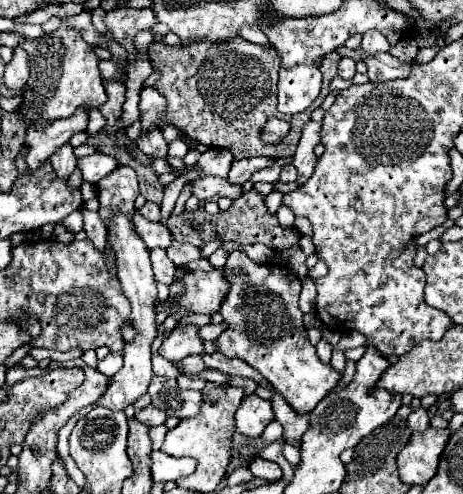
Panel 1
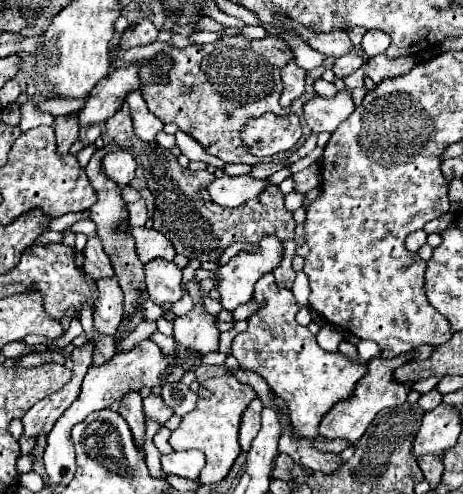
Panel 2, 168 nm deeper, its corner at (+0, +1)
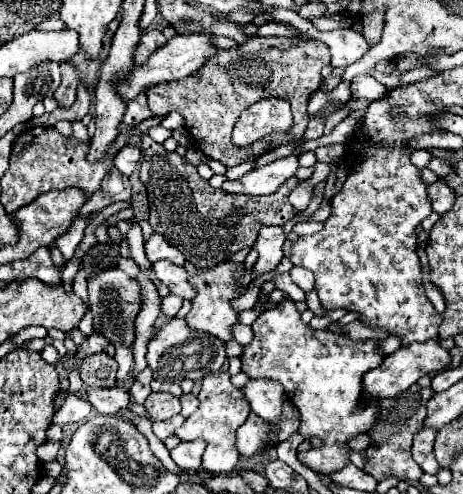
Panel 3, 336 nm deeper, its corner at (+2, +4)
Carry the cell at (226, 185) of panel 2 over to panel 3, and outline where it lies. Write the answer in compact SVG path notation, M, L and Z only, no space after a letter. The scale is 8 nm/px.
M290 155L242 175L236 181L224 181L222 191L244 195L272 195L298 169L298 157Z

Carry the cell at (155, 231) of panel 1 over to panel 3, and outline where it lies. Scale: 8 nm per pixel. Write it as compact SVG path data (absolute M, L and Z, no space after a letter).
M152 233L152 235L144 241L144 251L146 251L146 257L148 257L152 263L158 261L158 259L168 259L168 261L172 261L172 263L176 263L176 265L184 265L184 255L182 255L176 247L168 245L166 239L164 239L162 235L158 235L158 233Z

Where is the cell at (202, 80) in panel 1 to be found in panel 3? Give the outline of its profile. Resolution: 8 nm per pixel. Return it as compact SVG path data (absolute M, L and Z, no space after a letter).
M248 37L234 49L218 49L218 53L208 59L196 73L172 83L162 83L160 87L150 87L146 91L146 97L154 115L162 117L170 111L180 113L186 121L184 127L192 135L194 145L206 157L232 167L266 149L238 149L230 141L230 133L234 121L240 117L240 111L264 97L280 97L292 103L294 127L290 131L290 143L302 139L310 121L310 115L306 111L308 99L320 87L320 69L328 63L328 45L322 41L298 41L294 37Z

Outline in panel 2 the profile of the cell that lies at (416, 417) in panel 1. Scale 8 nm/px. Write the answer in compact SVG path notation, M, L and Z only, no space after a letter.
M434 388L434 390L430 390L428 394L424 394L424 396L418 400L418 406L420 406L424 412L428 412L428 410L436 408L440 402L442 402L442 394Z

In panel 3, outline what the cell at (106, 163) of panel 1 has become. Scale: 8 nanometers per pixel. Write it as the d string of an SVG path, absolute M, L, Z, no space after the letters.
M126 145L124 149L120 149L120 151L116 153L116 157L114 157L114 167L116 167L122 175L130 177L130 175L134 173L138 161L140 161L140 149Z

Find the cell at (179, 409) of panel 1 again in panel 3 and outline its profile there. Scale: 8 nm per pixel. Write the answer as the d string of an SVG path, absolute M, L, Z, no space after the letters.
M192 393L182 395L182 397L180 397L180 403L182 403L182 415L184 415L184 417L190 417L190 415L198 409L198 397L194 397Z

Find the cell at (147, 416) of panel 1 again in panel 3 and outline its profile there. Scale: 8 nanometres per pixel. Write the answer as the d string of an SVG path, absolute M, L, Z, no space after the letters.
M150 393L144 407L154 421L164 421L180 413L180 401L172 393Z

